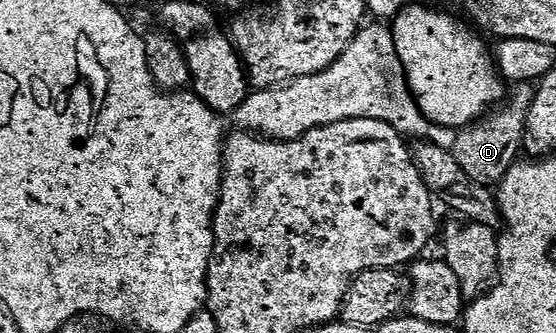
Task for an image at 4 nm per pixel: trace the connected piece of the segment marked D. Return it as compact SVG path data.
M515 85L504 104L499 105L486 117L479 118L477 122L464 126L458 131L452 151L454 159L456 164L460 164L460 168L464 168L464 172L468 172L471 180L476 180L476 184L484 184L491 188L497 187L502 177L519 161L524 150L526 117L534 100L534 94L533 85Z

